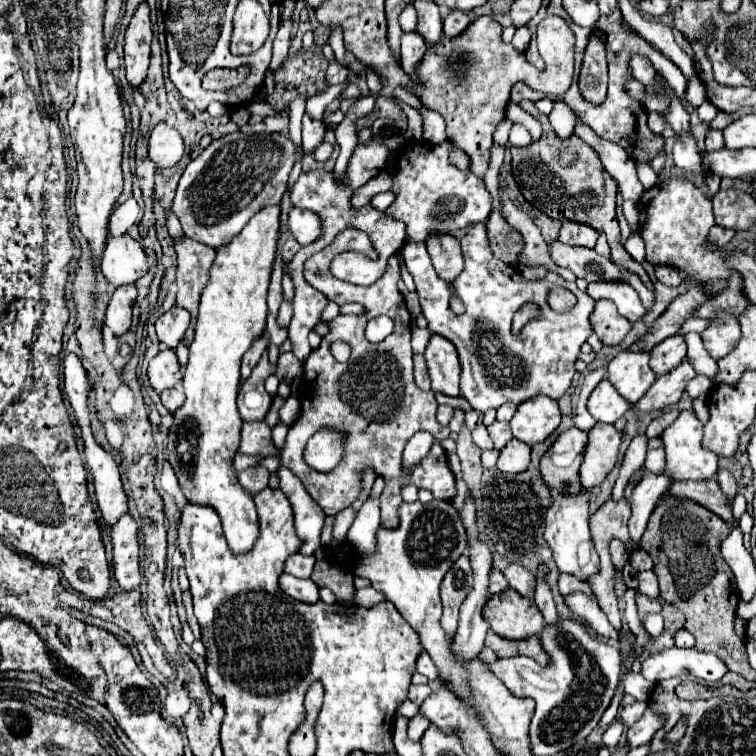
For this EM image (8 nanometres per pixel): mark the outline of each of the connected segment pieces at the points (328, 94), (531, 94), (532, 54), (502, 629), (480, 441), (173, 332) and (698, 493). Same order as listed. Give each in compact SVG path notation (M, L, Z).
M339 84L339 86L329 86L327 90L317 92L313 98L309 98L309 100L307 100L307 112L311 114L311 118L321 120L321 118L323 118L325 108L327 108L327 106L329 106L335 98L339 98L339 94L343 92L343 88L345 88L345 84Z
M513 86L513 90L511 90L511 100L519 104L523 98L537 102L537 100L541 100L541 98L543 98L543 94L541 94L541 92L531 90L529 86Z
M535 38L531 40L531 44L529 44L529 48L527 48L525 56L527 56L529 64L533 64L537 70L543 70L543 68L545 68L545 64L543 64L543 60L541 60L539 52L537 52L537 46L535 46Z
M513 588L489 598L485 604L485 620L493 632L507 640L525 640L539 634L545 626L537 604L531 598L523 598Z
M479 424L479 426L473 430L473 442L475 442L481 450L493 450L493 448L495 448L493 442L491 442L491 438L489 438L489 434L487 434L487 428L485 428L483 424Z
M173 306L167 314L163 314L155 322L159 342L165 348L175 348L183 340L187 326L189 326L189 312L179 306Z
M717 480L713 482L675 482L665 496L695 500L701 506L715 512L717 516L721 516L731 526L737 526L737 520L733 518L733 512L731 512L733 498L725 498L725 494L721 494L721 486Z

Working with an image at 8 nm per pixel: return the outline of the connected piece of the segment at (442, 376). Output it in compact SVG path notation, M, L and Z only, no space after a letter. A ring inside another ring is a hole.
M433 334L425 350L425 360L429 366L431 390L445 396L459 396L461 366L455 346L447 338Z

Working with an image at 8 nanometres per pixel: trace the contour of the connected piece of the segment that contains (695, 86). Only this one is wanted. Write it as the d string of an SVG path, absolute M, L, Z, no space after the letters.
M693 76L693 78L689 80L689 88L687 88L687 94L685 94L685 102L697 108L697 106L701 106L705 100L707 100L707 96L705 96L705 86L703 86L703 82L701 82L697 76Z

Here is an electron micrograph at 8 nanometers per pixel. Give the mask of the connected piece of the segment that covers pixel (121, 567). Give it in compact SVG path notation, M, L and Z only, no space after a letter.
M125 514L111 528L113 542L113 576L123 590L135 590L141 584L139 568L139 540L137 540L137 522L131 514Z

